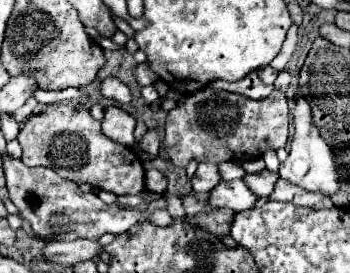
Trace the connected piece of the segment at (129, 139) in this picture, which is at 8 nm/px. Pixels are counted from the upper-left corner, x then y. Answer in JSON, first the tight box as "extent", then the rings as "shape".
{"extent":[103,105,135,147],"shape":[[[109,105],[105,107],[105,117],[103,117],[103,133],[127,147],[133,147],[135,137],[133,137],[133,129],[135,129],[135,119],[131,113],[127,113],[123,107],[117,105]]]}

